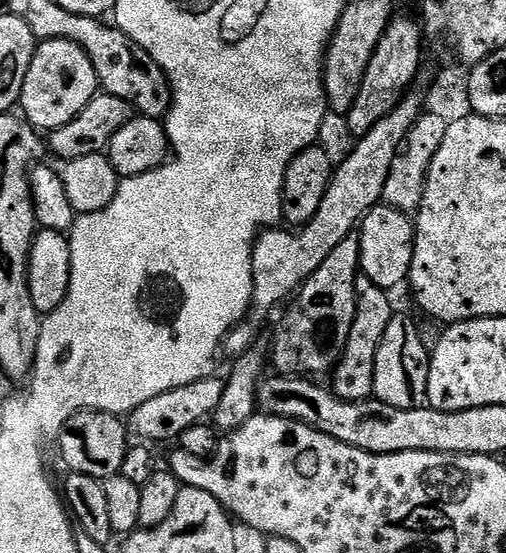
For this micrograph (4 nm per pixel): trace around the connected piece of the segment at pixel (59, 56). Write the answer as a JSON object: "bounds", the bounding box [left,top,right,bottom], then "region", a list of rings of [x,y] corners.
{"bounds":[21,39,100,131],"region":[[[56,39],[43,41],[34,50],[34,58],[28,67],[28,75],[22,88],[21,112],[25,120],[39,131],[49,131],[72,123],[84,107],[100,91],[98,76],[92,67],[92,59],[80,46],[71,41]]]}

